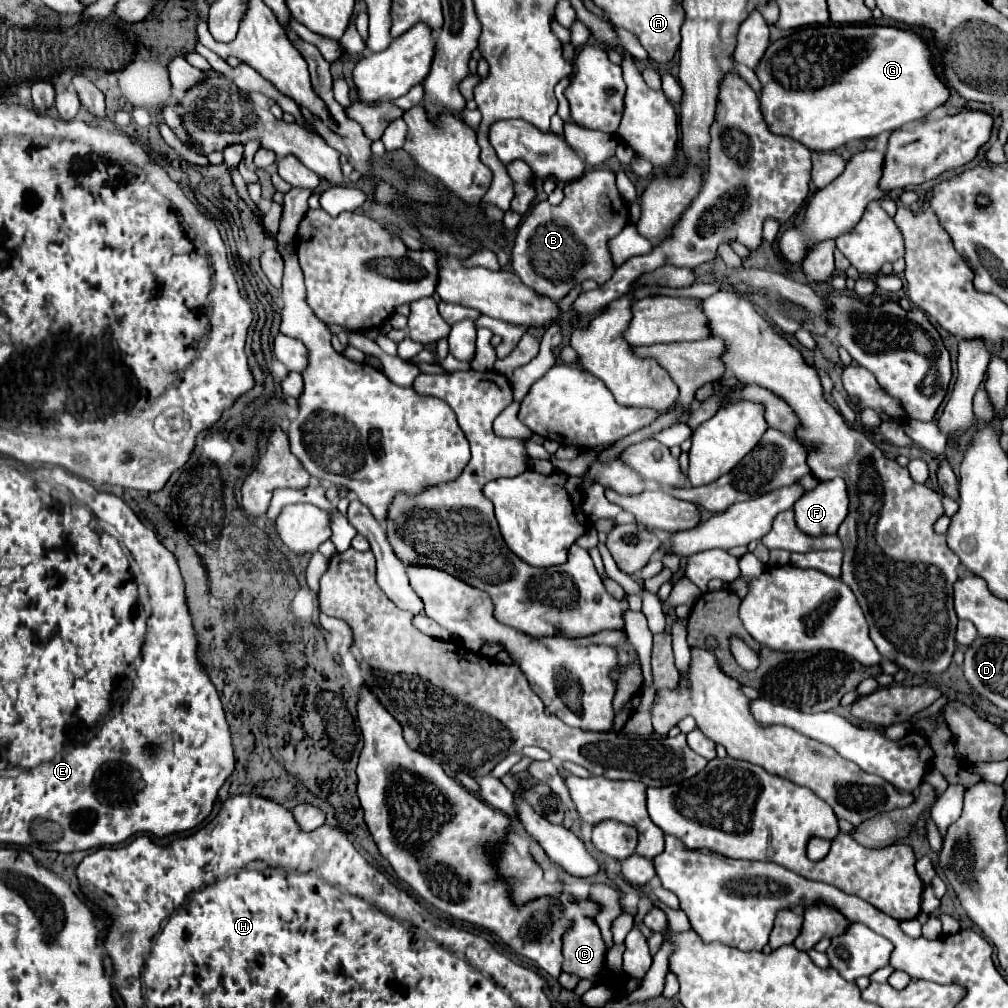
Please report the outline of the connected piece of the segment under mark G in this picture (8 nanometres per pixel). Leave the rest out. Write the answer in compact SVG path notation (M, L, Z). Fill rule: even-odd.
M806 26L772 42L754 72L762 84L758 100L768 130L788 136L814 152L838 150L852 140L868 140L882 132L894 132L942 106L950 92L932 70L924 40L914 32L890 26Z

